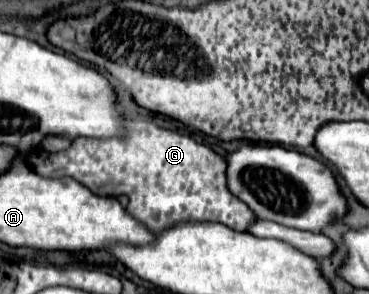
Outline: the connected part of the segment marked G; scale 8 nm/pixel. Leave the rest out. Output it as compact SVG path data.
M124 121L126 137L124 139L84 139L78 137L66 151L50 153L46 161L34 161L34 155L28 157L30 167L42 177L72 177L86 185L92 193L100 197L116 197L128 195L132 217L146 223L150 231L164 231L164 227L172 227L172 223L182 221L200 221L200 223L224 223L234 231L248 231L248 223L258 219L252 209L236 199L226 189L226 161L216 155L210 147L196 143L194 139L180 135L176 131L168 131L156 127L148 121Z

